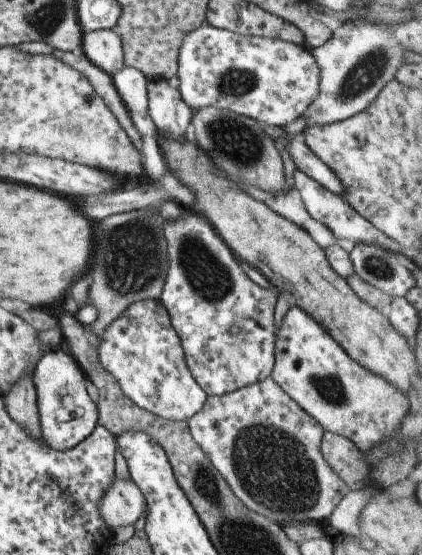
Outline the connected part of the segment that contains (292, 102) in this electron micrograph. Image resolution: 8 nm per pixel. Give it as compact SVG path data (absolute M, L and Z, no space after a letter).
M203 22L182 37L173 82L180 99L193 112L211 106L281 128L310 106L318 93L318 73L311 49L304 44L240 36Z

